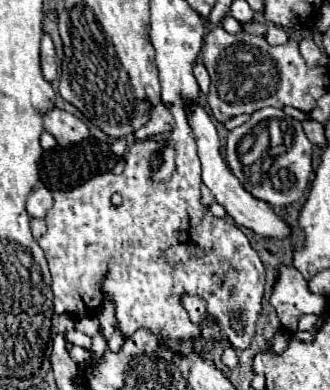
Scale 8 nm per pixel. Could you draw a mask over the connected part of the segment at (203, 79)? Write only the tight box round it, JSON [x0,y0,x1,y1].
[194,59,210,93]

